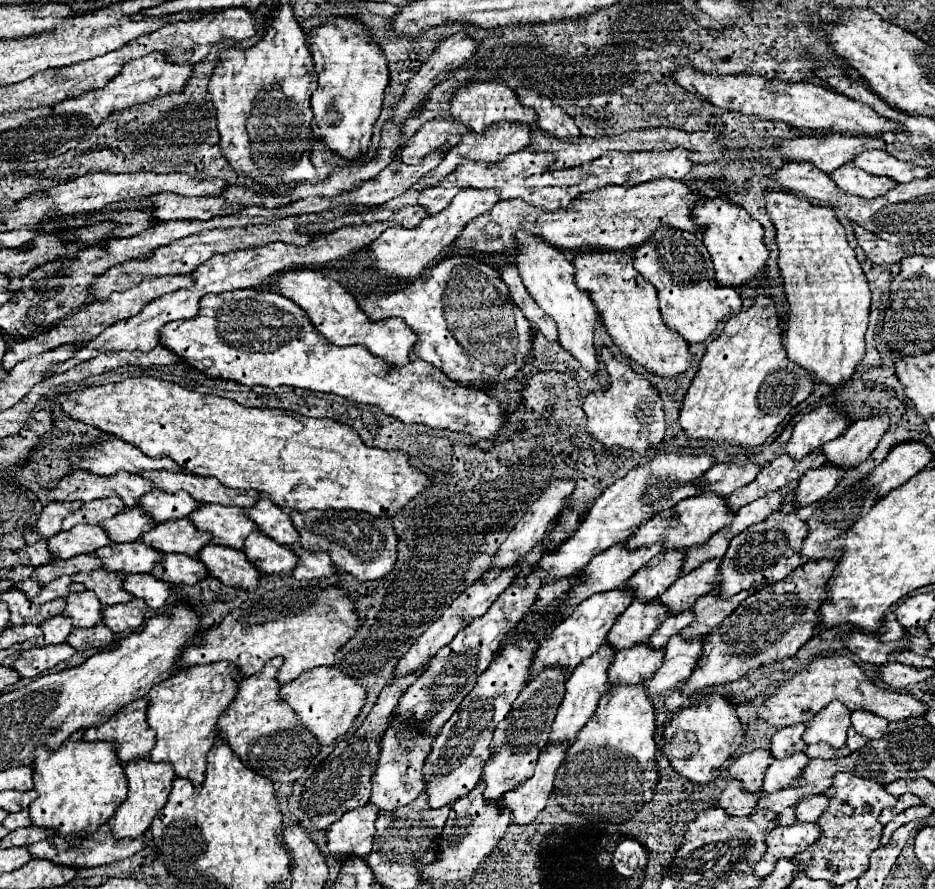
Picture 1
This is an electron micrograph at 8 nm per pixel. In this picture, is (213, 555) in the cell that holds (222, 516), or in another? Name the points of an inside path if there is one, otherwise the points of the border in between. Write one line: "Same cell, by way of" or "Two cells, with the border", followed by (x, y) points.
Two cells, with the border (213, 543), (217, 545), (229, 546), (230, 548), (234, 548), (234, 550), (237, 551), (244, 551)

